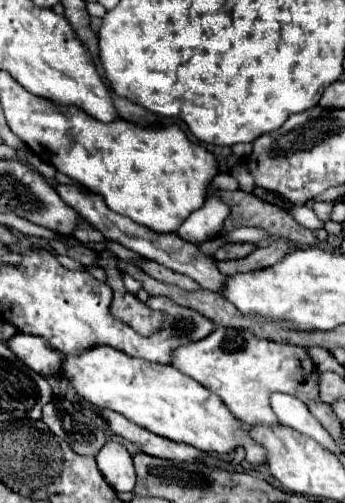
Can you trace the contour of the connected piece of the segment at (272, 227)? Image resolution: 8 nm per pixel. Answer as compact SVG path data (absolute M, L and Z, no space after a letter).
M219 190L219 194L221 194L221 198L223 198L227 204L231 204L231 214L229 214L229 218L227 218L225 224L223 224L223 230L225 230L225 232L231 232L231 230L243 228L243 226L253 226L253 228L265 230L269 236L287 238L287 240L291 240L291 242L297 244L297 246L313 246L313 244L317 244L317 242L325 242L327 236L329 236L325 230L315 230L315 232L311 232L311 230L303 228L303 226L293 218L293 214L291 214L287 208L277 206L277 204L269 204L269 202L257 198L255 194L241 192L241 190L237 190L237 192Z

